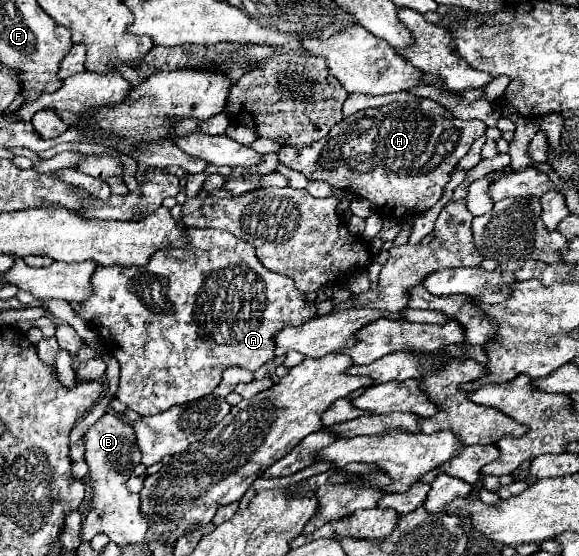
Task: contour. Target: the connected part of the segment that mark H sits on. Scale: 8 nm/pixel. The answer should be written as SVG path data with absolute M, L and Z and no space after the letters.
M432 99L390 103L374 109L362 109L350 117L344 117L330 129L326 137L308 147L296 149L284 145L278 151L278 159L282 165L304 173L310 181L326 181L332 187L354 191L386 213L426 213L442 197L442 191L458 161L468 153L470 145L484 135L484 131L486 125L482 121L456 119L448 109Z

